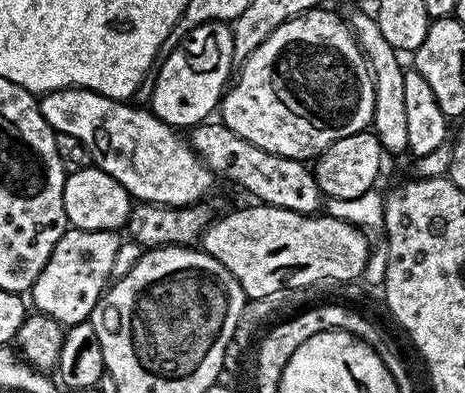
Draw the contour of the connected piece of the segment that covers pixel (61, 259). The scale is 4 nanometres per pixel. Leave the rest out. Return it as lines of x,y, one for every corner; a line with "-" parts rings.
68,228
61,240
57,240
57,248
53,248
45,268
41,268
41,276
37,276
30,288
29,298
35,301
34,309
57,320
64,328
88,321
112,281
111,269
119,254
118,236
114,230

